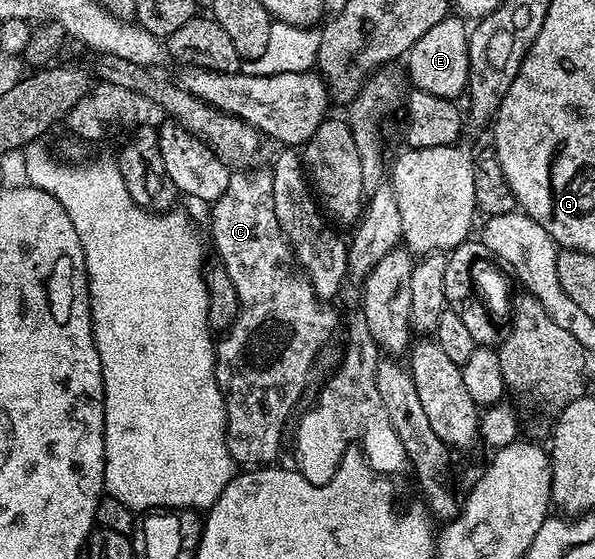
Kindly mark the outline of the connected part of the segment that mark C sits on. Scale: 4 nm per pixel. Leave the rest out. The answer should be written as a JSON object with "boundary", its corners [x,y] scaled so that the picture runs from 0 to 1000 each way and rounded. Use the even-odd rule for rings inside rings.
{"boundary":[[[432,297],[424,304],[398,304],[387,313],[382,340],[375,340],[375,347],[366,358],[356,360],[358,388],[351,394],[351,415],[358,420],[358,444],[365,449],[363,463],[382,483],[398,528],[398,565],[392,572],[392,581],[380,587],[370,606],[363,610],[361,628],[365,639],[358,657],[365,689],[378,714],[378,789],[382,791],[382,805],[388,812],[393,832],[398,834],[452,834],[464,825],[459,821],[472,809],[472,785],[479,780],[479,757],[484,755],[486,742],[492,735],[496,735],[494,739],[501,735],[499,721],[504,719],[506,707],[511,705],[513,692],[519,687],[519,664],[526,658],[526,642],[545,626],[546,614],[558,605],[560,592],[566,587],[566,558],[558,551],[561,546],[541,537],[539,531],[529,526],[519,501],[511,494],[506,481],[499,478],[499,467],[492,462],[486,429],[469,404],[469,390],[462,390],[462,354],[455,354],[457,306],[450,299],[439,299]]]}

